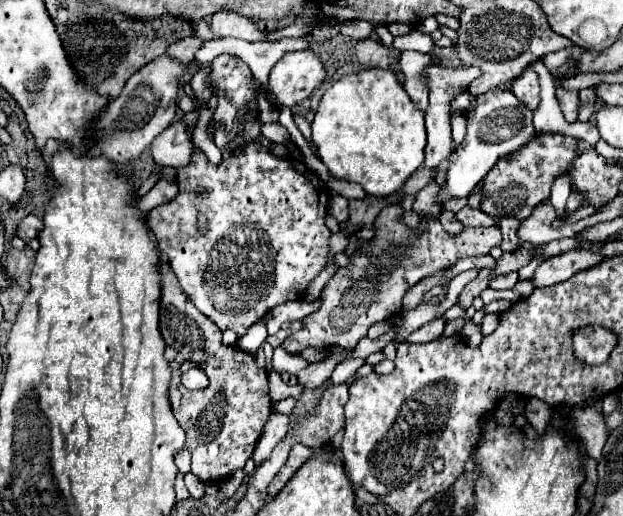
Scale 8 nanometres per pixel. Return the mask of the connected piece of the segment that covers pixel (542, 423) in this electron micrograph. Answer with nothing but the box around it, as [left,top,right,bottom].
[525,397,553,434]

